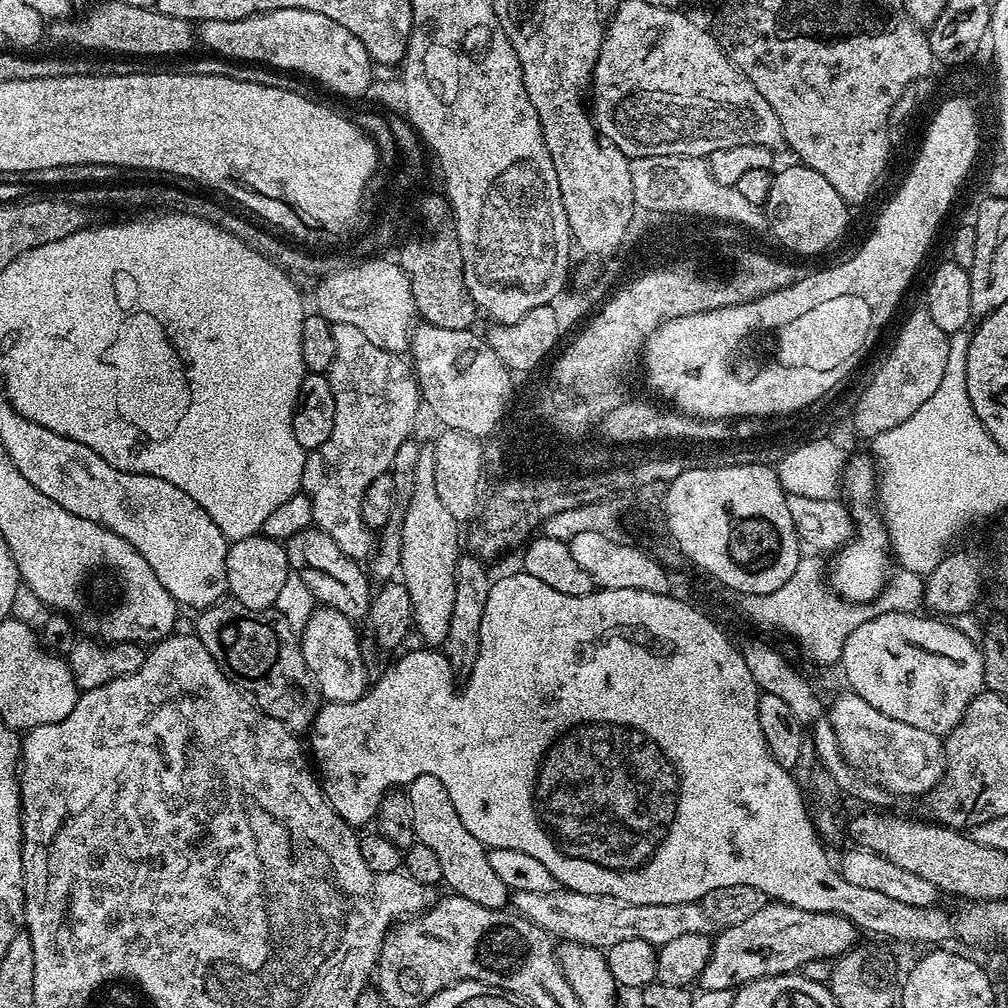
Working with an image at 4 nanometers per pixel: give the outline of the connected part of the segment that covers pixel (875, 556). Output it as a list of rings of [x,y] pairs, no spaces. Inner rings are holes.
[[[871,455],[856,456],[852,461],[845,463],[842,468],[842,484],[846,489],[852,488],[848,492],[847,499],[850,501],[850,511],[852,523],[855,525],[854,535],[843,548],[839,549],[830,560],[830,587],[837,592],[843,600],[850,600],[854,604],[870,604],[881,592],[884,585],[888,583],[890,567],[890,545],[888,542],[888,531],[884,529],[883,519],[878,511],[878,468]]]

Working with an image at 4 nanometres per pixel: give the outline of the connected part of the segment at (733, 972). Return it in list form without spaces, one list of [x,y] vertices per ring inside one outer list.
[[[769,901],[757,913],[740,922],[738,926],[723,927],[713,939],[711,956],[700,975],[699,987],[706,992],[710,990],[735,990],[750,982],[764,977],[783,976],[797,973],[801,966],[816,960],[836,960],[847,953],[859,941],[860,932],[855,924],[845,916],[833,912],[816,912],[798,910],[780,901]]]

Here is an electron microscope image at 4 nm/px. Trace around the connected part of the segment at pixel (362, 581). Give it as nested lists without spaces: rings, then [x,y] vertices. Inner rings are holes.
[[[311,527],[290,537],[286,542],[288,549],[288,566],[295,575],[306,582],[313,597],[321,605],[338,610],[338,614],[346,614],[353,622],[363,621],[374,595],[373,585],[368,585],[370,576],[362,569],[361,561],[342,554],[338,542],[330,538],[330,534],[321,528]]]

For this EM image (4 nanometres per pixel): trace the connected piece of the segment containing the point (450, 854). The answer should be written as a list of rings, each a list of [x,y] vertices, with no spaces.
[[[422,774],[414,778],[414,782],[406,785],[410,811],[414,817],[414,834],[419,843],[430,846],[442,866],[442,881],[449,884],[451,891],[462,898],[470,898],[470,902],[478,902],[478,906],[503,909],[510,900],[510,890],[494,869],[490,867],[489,849],[485,848],[466,825],[458,818],[458,810],[454,810],[454,802],[450,802],[450,794],[434,774]]]

